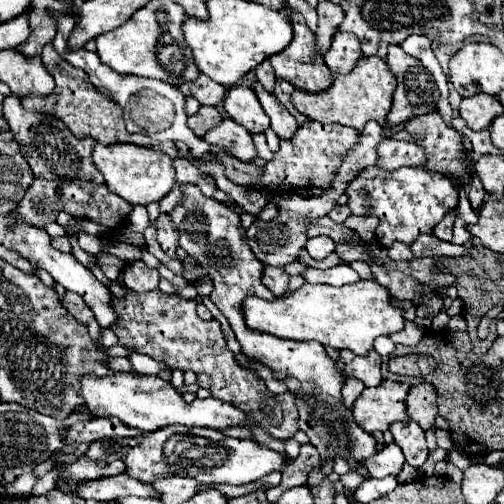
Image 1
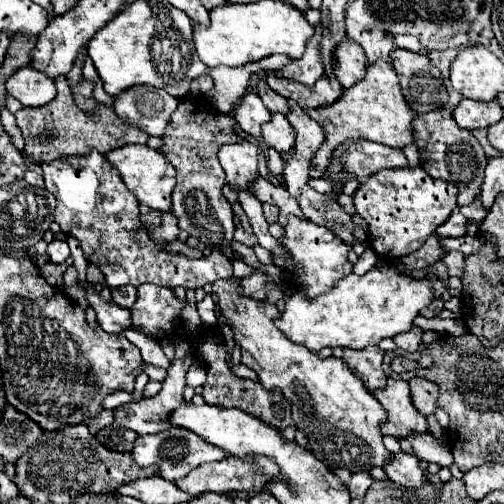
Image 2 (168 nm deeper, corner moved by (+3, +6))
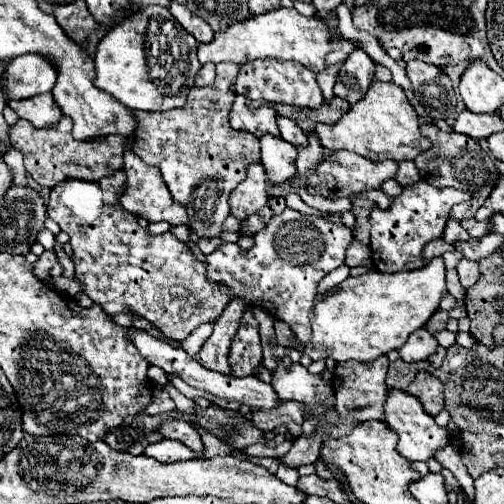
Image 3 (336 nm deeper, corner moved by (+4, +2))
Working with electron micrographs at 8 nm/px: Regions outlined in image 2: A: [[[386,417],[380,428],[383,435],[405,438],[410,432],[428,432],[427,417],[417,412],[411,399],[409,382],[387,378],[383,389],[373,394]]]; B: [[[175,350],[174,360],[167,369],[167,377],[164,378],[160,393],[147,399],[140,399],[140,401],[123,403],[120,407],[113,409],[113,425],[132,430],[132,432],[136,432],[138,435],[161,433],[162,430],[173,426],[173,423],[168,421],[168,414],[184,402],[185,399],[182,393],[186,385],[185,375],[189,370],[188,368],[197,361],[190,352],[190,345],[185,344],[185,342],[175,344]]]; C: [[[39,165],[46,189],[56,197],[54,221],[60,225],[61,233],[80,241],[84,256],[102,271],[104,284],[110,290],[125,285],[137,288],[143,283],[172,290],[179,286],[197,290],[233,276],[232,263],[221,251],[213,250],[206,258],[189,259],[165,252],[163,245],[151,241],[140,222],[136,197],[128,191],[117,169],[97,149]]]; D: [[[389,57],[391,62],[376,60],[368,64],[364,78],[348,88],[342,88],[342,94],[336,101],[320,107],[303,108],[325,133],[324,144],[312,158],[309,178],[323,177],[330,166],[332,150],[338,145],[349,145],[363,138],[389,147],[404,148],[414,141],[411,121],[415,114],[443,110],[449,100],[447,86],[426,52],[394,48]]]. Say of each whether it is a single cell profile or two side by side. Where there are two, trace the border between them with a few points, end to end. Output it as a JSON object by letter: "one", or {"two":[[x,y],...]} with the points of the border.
{"A":"one","B":"one","C":"one","D":{"two":[[391,62],[390,64],[398,77],[403,99],[406,105],[415,113]]}}

